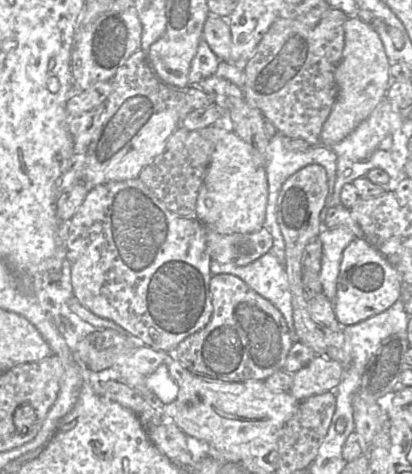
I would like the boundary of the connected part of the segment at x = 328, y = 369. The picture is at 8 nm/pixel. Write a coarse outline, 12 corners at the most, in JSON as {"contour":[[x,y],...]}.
{"contour":[[316,355],[293,375],[299,402],[334,392],[344,374],[337,361]]}

